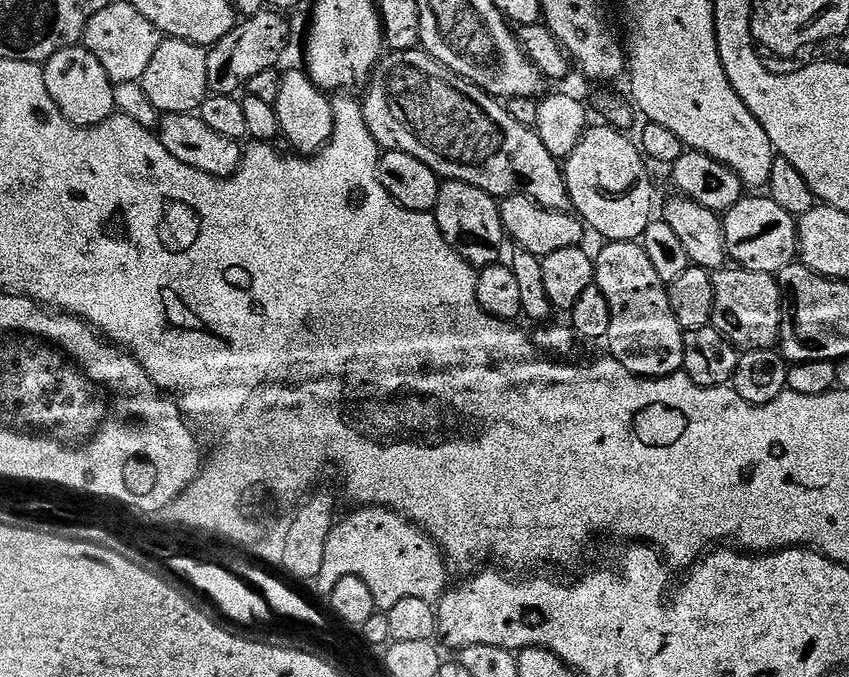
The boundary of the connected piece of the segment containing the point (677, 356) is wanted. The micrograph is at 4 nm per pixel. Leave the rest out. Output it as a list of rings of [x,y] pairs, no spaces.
[[[613,240],[603,245],[600,253],[595,253],[594,263],[596,275],[594,282],[606,294],[606,302],[610,302],[610,330],[606,341],[607,351],[612,359],[617,360],[626,370],[635,376],[655,378],[672,376],[684,367],[684,329],[678,326],[678,318],[674,318],[674,310],[670,306],[668,285],[658,273],[646,254],[643,243],[627,240]]]

